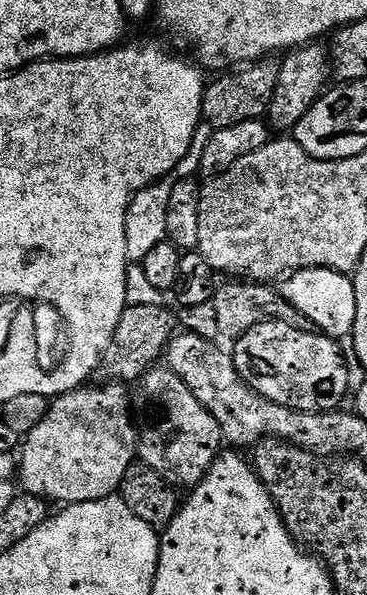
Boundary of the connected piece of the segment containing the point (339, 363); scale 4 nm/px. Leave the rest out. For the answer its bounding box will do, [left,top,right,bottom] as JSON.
[232,322,349,413]

